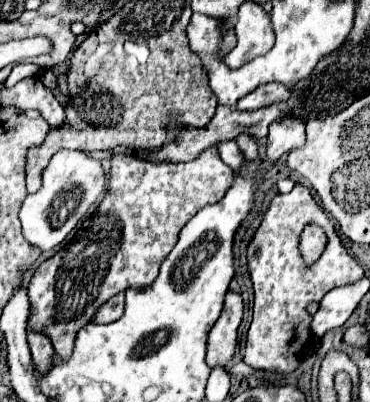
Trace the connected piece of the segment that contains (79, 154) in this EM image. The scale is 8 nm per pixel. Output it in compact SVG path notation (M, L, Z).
M62 149L50 159L48 167L44 169L40 191L28 195L20 207L20 221L24 227L26 241L40 247L42 251L50 251L66 239L66 235L76 227L76 223L84 217L90 205L96 203L104 189L106 173L100 161L92 159L88 151Z

